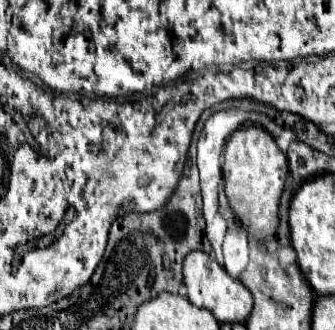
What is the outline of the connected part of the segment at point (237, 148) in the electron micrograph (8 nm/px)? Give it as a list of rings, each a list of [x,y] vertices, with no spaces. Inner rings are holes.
[[[243,124],[225,144],[223,152],[223,178],[225,192],[235,216],[247,226],[249,236],[265,242],[277,232],[279,224],[279,198],[289,174],[287,156],[275,144],[275,138],[257,124]]]

